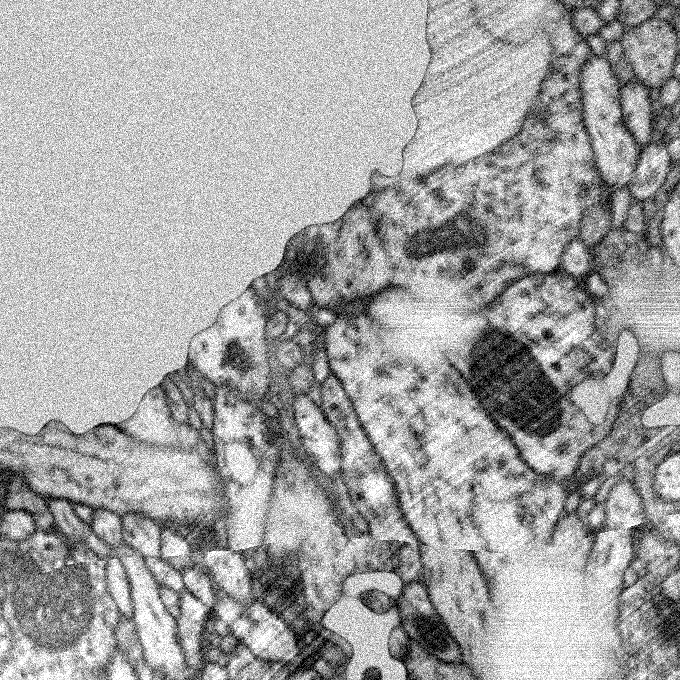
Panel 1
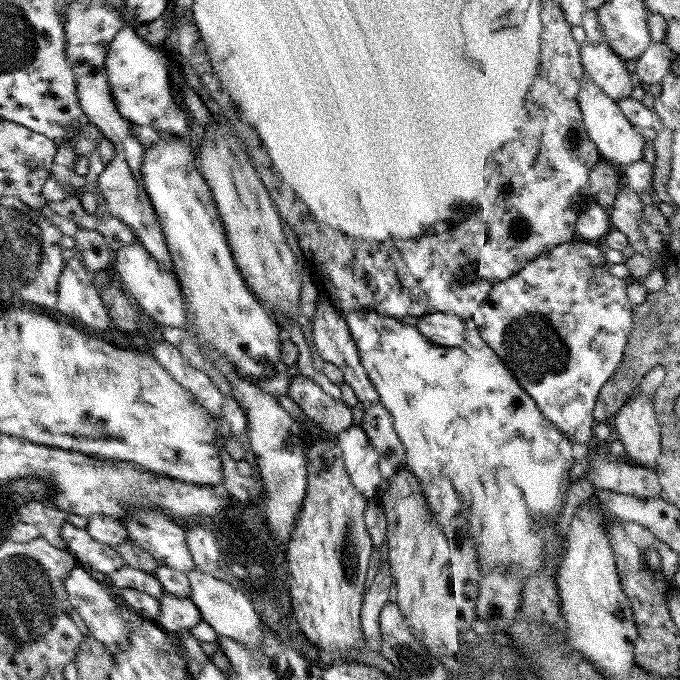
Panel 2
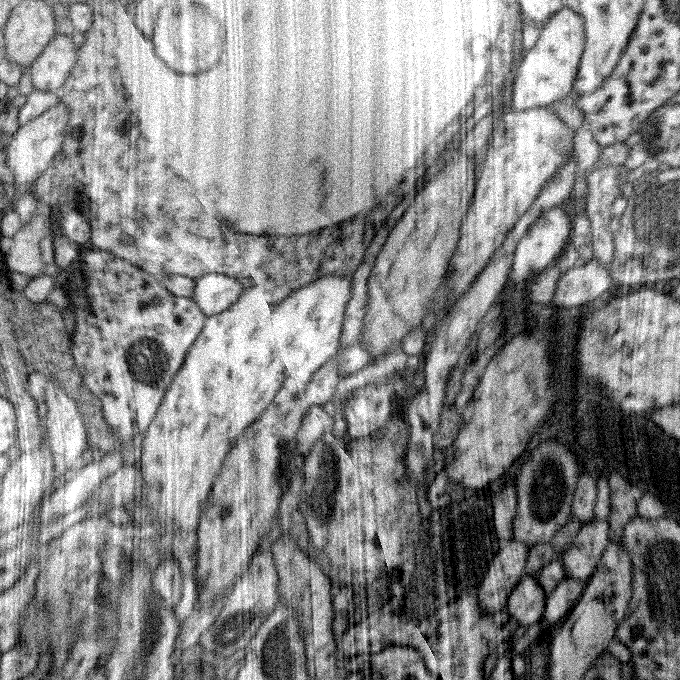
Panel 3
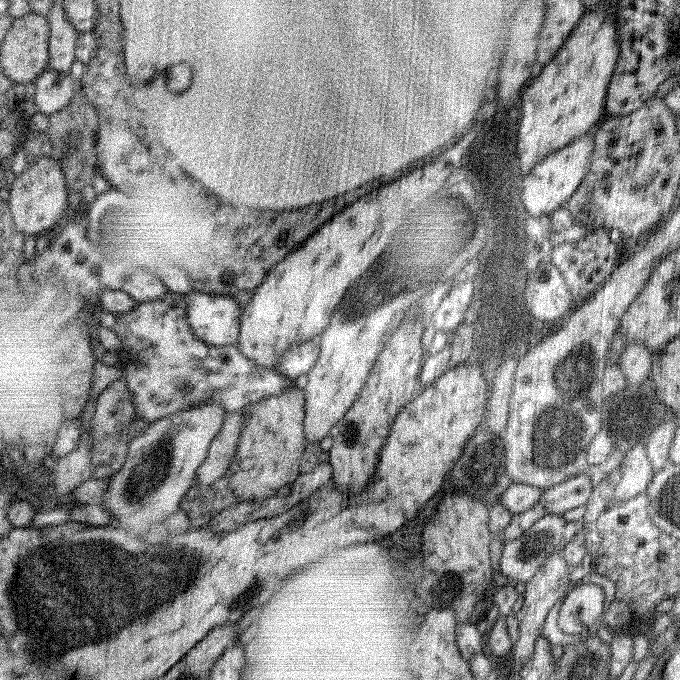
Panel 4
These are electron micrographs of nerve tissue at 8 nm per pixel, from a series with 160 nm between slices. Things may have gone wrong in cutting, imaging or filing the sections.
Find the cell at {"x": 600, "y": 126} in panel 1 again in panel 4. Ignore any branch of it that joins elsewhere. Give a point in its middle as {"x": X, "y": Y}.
{"x": 37, "y": 199}

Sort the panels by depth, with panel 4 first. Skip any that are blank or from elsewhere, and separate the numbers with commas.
4, 3, 2, 1

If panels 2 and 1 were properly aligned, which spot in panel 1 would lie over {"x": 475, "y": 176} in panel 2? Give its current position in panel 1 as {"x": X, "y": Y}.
{"x": 467, "y": 137}

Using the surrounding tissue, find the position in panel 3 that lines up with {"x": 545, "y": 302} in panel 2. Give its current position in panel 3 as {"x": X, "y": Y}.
{"x": 127, "y": 309}

